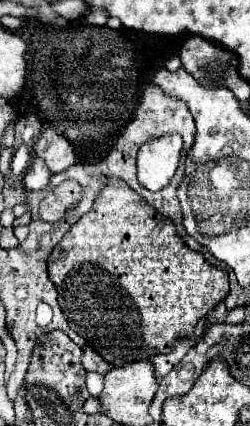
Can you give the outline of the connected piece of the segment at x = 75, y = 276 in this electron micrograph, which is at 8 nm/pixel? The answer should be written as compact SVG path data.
M109 178L91 210L69 228L47 262L49 278L59 292L59 304L69 326L113 366L167 354L173 342L181 336L191 336L195 324L229 292L227 272L211 266L203 254L191 250L177 234L175 224L159 216L119 178Z

